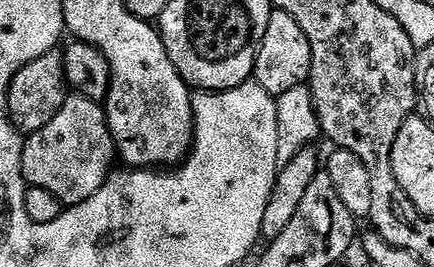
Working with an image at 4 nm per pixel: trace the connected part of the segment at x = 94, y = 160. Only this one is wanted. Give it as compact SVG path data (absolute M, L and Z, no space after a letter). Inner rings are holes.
M77 92L67 96L60 112L56 112L56 116L52 116L52 120L48 120L48 124L44 124L40 132L29 135L22 144L22 178L27 187L45 188L66 208L81 207L84 200L96 196L115 166L114 137L108 128L105 105Z

